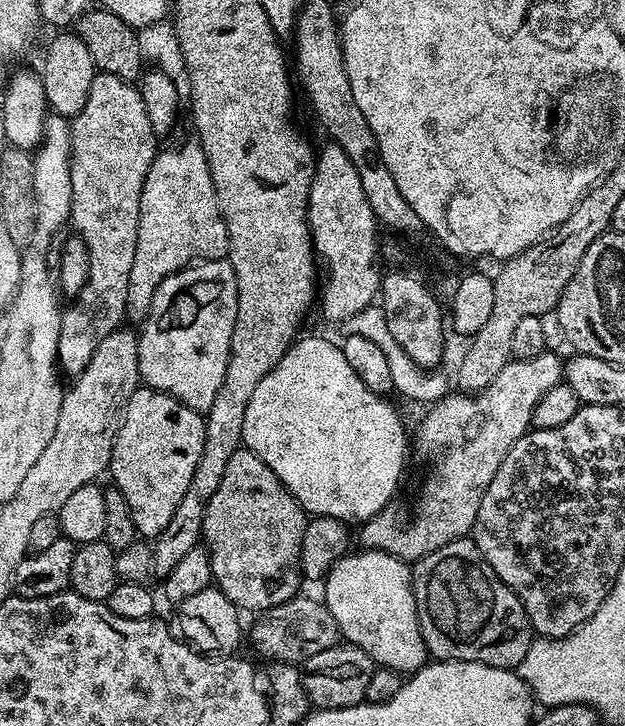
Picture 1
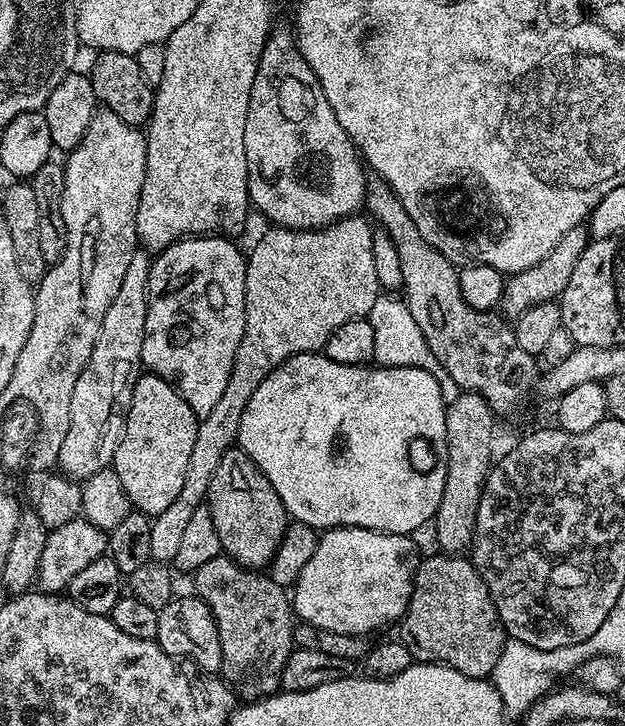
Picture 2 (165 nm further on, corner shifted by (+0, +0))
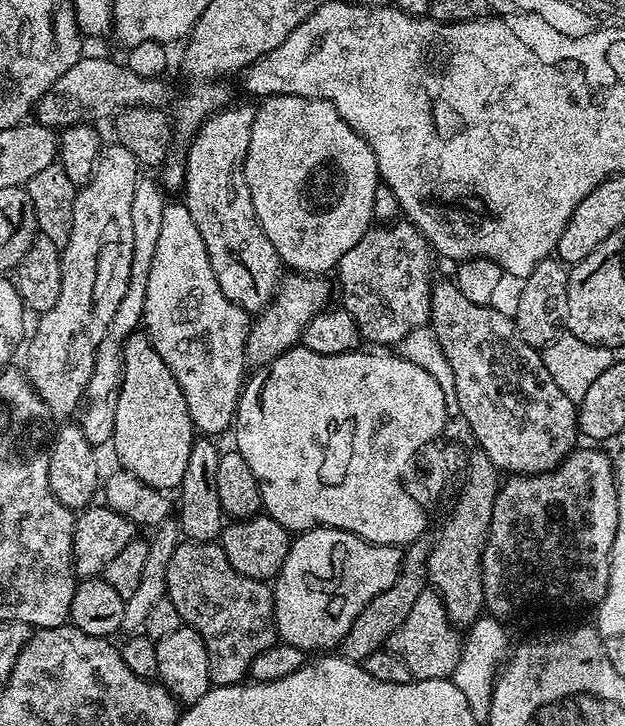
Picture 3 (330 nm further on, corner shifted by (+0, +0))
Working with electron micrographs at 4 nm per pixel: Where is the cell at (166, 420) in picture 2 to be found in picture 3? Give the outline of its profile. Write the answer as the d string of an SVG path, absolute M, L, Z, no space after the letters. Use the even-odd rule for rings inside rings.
M140 330L133 332L124 342L124 377L110 441L110 448L120 459L119 467L146 482L146 486L179 489L186 474L186 462L190 462L193 439L194 429L186 410L186 398L182 398L178 382L174 382L170 366L162 362L148 335Z

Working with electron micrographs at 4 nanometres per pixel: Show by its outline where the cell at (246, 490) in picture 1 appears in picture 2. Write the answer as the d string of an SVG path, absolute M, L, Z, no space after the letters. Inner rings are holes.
M238 446L222 454L222 463L214 470L214 478L210 478L206 507L214 518L223 555L253 570L271 565L290 517L282 498L278 498L278 490L270 486L266 474Z

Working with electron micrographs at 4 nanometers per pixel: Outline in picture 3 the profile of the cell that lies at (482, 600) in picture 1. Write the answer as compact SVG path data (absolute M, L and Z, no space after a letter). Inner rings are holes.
M434 590L418 594L410 614L406 614L406 622L402 622L394 637L395 652L400 655L402 662L406 662L406 666L410 666L417 680L443 680L451 677L458 666L461 645L461 633L454 627L440 601L440 595Z

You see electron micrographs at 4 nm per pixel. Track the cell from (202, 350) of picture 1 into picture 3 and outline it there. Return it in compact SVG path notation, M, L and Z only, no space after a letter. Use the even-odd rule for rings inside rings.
M183 202L165 203L162 210L162 231L158 234L158 247L154 250L150 278L146 282L143 327L162 362L170 366L170 374L174 374L174 382L178 382L182 398L186 398L193 429L208 438L219 437L219 432L227 428L229 431L246 383L244 351L250 316L222 294L222 286L218 286L218 278L214 278L214 266L210 266L210 254L206 254L206 242L202 242L202 234L198 234L198 226L194 226L194 218L190 218L190 210Z

